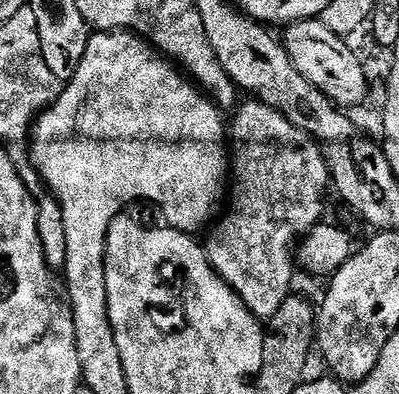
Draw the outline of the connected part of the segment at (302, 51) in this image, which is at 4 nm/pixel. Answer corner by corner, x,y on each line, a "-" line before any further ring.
318,18
285,25
284,32
286,53
290,55
296,70
300,70
300,74
304,74
312,86
319,88
328,99
346,110
367,103
368,81
363,61
346,45
349,43
343,37
328,30
328,26
324,26

